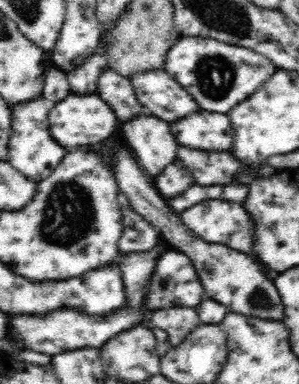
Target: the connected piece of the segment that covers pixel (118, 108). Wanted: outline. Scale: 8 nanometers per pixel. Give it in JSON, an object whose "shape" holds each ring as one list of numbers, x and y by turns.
{"shape":[[111,67,105,68,97,80,96,93,107,103,119,122,131,120,143,109,135,98,135,91,127,77,121,76]]}

